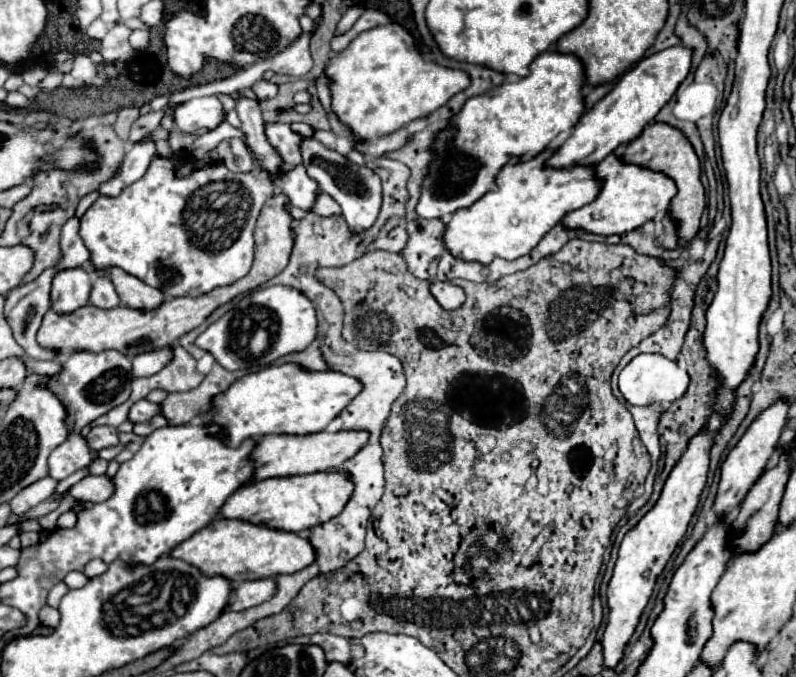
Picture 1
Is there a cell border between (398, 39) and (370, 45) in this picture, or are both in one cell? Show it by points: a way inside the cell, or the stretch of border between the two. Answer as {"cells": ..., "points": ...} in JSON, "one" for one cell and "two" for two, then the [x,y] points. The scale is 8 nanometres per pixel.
{"cells":"one","points":[[384,42]]}

